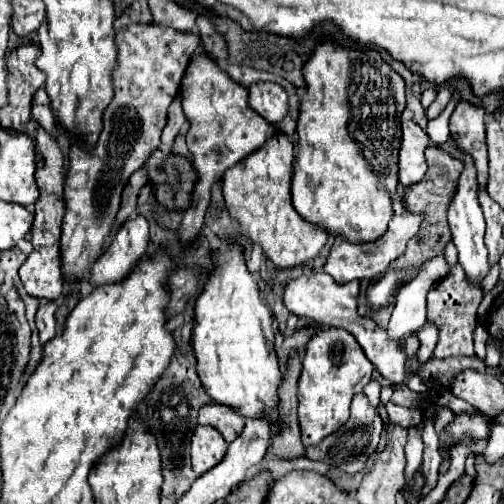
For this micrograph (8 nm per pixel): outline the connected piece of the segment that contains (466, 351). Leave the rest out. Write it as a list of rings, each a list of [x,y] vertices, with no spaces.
[[[456,264],[430,292],[428,292],[428,322],[438,328],[438,344],[432,358],[448,356],[470,356],[474,354],[474,330],[478,326],[478,306],[482,292],[466,282],[464,270]]]

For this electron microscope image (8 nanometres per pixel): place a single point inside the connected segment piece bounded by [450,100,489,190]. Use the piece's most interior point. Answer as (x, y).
(467, 124)

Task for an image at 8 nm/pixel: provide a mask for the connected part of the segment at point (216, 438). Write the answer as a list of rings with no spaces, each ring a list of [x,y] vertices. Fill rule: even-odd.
[[[198,426],[192,436],[192,470],[202,476],[224,458],[226,448],[228,444],[222,440],[220,432],[210,426]]]

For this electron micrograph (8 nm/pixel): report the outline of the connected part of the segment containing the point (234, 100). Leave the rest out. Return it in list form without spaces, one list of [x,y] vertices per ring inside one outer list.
[[[200,54],[194,62],[190,62],[190,72],[186,72],[182,80],[182,90],[184,90],[182,108],[186,118],[190,120],[186,142],[188,142],[188,150],[194,156],[194,168],[198,172],[198,182],[192,192],[192,202],[190,208],[184,212],[184,220],[180,228],[180,240],[190,242],[196,238],[204,222],[204,212],[210,204],[212,184],[222,178],[226,168],[232,168],[242,158],[262,148],[262,144],[274,134],[280,134],[280,130],[250,108],[248,88],[232,82],[228,74],[220,70],[206,54]]]

